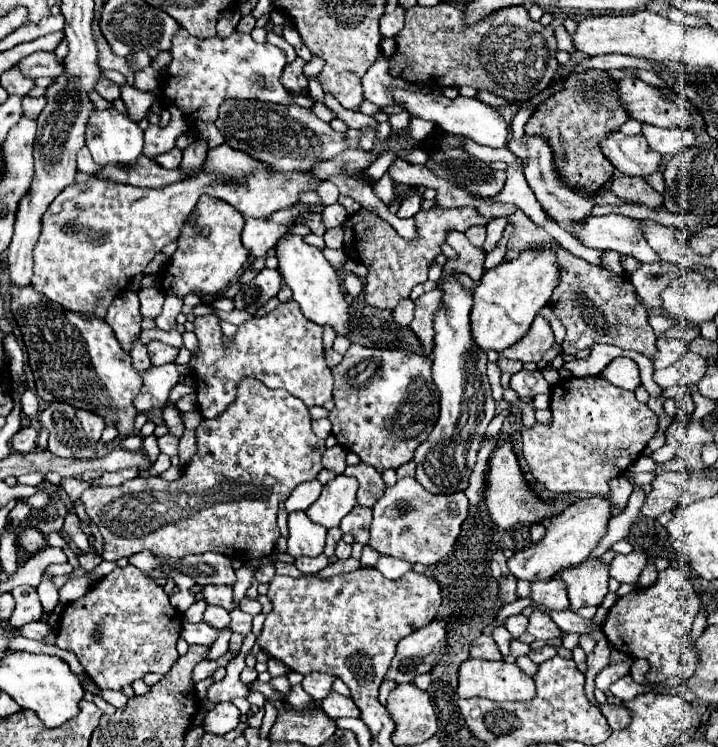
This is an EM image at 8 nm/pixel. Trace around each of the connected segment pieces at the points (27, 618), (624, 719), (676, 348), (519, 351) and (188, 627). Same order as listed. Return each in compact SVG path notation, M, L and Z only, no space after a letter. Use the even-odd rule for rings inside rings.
M29 585L15 587L11 591L11 595L15 597L15 611L9 619L9 623L13 627L21 627L25 623L41 619L41 603L39 603L39 595L33 587L29 587Z
M603 703L599 705L599 711L603 713L603 717L607 719L609 727L613 731L619 731L619 729L625 729L629 725L629 711L623 707L623 705L611 705L611 703Z
M673 337L657 339L657 347L659 347L659 353L657 353L657 359L653 361L655 369L665 369L677 363L687 351L687 345L681 339L673 339Z
M537 315L531 329L527 331L527 335L523 339L519 339L515 345L501 351L499 355L509 357L509 359L519 359L523 363L527 363L527 361L537 363L543 359L545 351L549 351L553 347L553 343L555 343L555 337L553 337L551 325L541 315Z
M201 621L201 623L185 623L181 637L189 643L189 645L211 645L217 639L219 631L215 631L209 623Z

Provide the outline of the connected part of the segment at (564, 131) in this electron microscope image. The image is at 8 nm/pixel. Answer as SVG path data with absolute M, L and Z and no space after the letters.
M585 71L567 77L565 89L551 95L533 111L525 125L525 135L545 135L553 151L553 165L563 177L561 181L581 197L591 197L615 173L609 159L601 155L601 135L605 135L605 131L619 129L627 119L629 115L619 103L617 83L605 71Z

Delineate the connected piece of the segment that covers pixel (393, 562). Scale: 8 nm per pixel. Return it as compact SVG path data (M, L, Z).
M381 555L379 561L375 563L375 569L379 569L387 579L397 579L397 577L405 575L411 569L411 563L389 557L389 555Z

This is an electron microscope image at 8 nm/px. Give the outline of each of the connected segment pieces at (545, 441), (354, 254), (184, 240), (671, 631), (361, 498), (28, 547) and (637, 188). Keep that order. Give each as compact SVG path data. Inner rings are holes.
M583 377L583 379L563 379L551 389L551 413L553 423L537 423L533 429L521 431L523 457L529 465L529 473L535 483L541 483L553 493L589 493L605 495L609 491L609 479L621 475L635 459L643 453L649 439L657 431L655 413L635 399L633 391L615 387L601 377Z
M435 207L429 211L419 211L415 217L415 227L419 241L415 245L401 239L401 235L381 217L367 209L359 209L357 213L349 215L345 219L343 233L345 233L345 253L367 267L365 277L365 301L379 309L395 309L397 303L405 297L409 297L411 289L417 283L427 281L429 265L435 261L435 257L441 253L441 247L447 239L449 231L467 231L471 225L487 225L489 219L481 219L473 207L459 207L459 209L443 209Z
M203 195L197 201L197 211L199 211L197 221L183 227L181 237L177 239L179 247L173 253L169 267L161 277L161 285L165 287L165 291L167 293L173 291L175 295L181 295L181 297L189 293L197 293L199 297L221 293L231 283L231 279L239 273L239 269L243 269L249 257L249 251L241 243L241 229L245 225L245 219L235 207L231 207L221 199ZM197 225L209 225L211 235L207 239L199 235Z
M665 569L659 573L655 585L631 591L609 609L603 633L609 643L627 657L647 659L651 663L651 681L663 683L667 679L687 679L697 667L697 655L691 649L691 625L699 611L699 595L693 583L687 581L681 569Z
M365 463L359 465L349 465L345 469L345 475L355 477L359 481L359 491L357 491L357 501L361 505L373 507L373 503L377 503L377 499L381 497L381 491L385 489L385 483L381 479L381 475Z
M27 527L23 533L21 533L21 541L19 541L19 547L25 549L27 553L39 553L45 545L45 535L33 527Z
M617 175L613 179L611 191L619 197L619 199L629 199L629 201L639 201L647 207L661 207L663 205L663 197L661 193L657 193L655 189L651 189L645 179L641 177L625 177L625 175Z

